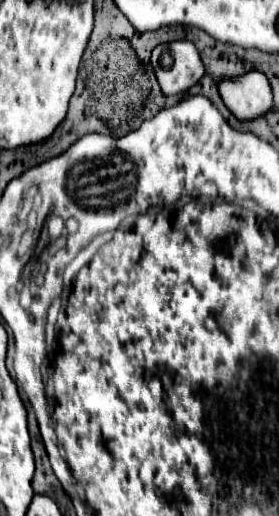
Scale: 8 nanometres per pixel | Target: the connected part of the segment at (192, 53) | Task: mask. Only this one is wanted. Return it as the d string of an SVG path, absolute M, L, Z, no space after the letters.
M189 40L159 44L151 54L151 62L159 86L167 96L185 92L187 88L195 86L205 74L201 56L195 44Z

